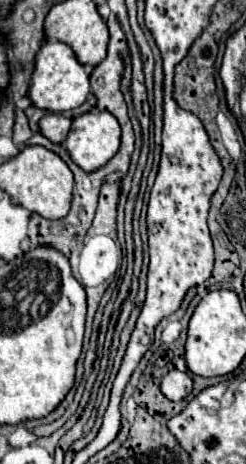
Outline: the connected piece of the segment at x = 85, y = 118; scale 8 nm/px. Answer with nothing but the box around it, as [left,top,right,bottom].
[64,110,120,172]

